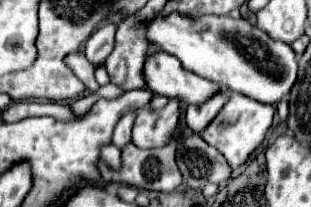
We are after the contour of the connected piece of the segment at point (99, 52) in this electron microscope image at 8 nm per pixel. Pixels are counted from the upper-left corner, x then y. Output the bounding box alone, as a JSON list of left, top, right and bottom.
[85,24,117,64]

